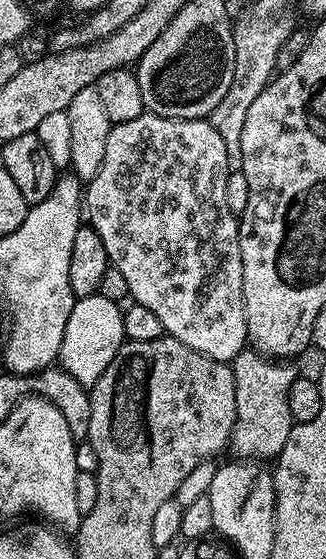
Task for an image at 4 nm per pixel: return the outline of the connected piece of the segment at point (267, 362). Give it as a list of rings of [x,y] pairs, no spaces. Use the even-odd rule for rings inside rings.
[[[244,349],[237,358],[231,360],[229,366],[235,378],[239,418],[235,422],[233,447],[243,454],[240,456],[278,457],[285,441],[289,441],[293,426],[289,413],[289,385],[293,385],[293,381],[301,375],[301,371],[291,363],[294,362],[268,357],[259,349]]]

